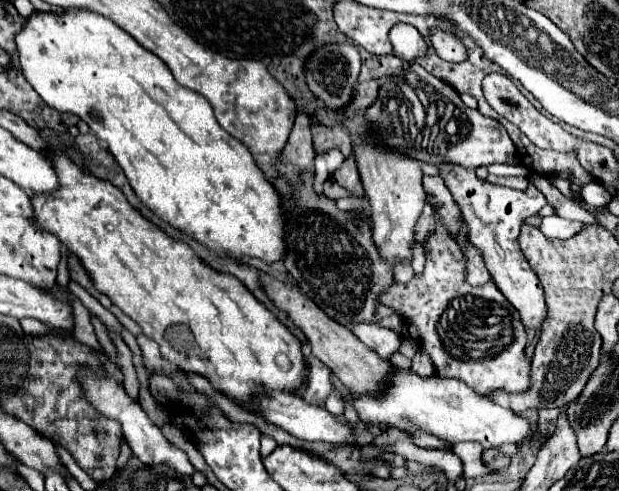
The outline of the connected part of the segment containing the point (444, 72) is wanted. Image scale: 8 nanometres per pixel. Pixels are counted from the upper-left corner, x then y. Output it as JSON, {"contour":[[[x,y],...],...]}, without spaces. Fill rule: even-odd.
{"contour":[[[467,45],[467,49],[469,49],[469,57],[463,63],[441,61],[435,55],[433,47],[427,47],[425,57],[419,57],[419,59],[415,59],[411,63],[419,63],[425,71],[429,71],[437,79],[445,81],[447,85],[451,85],[457,93],[469,93],[469,95],[473,95],[477,99],[477,103],[479,103],[479,107],[477,107],[479,113],[485,115],[485,117],[493,117],[493,119],[497,119],[501,123],[501,117],[489,107],[489,103],[485,101],[483,91],[481,91],[483,77],[489,75],[489,73],[493,73],[493,71],[499,71],[501,67],[495,65],[493,61],[489,61],[483,55],[483,49],[473,47],[473,45]]]}

